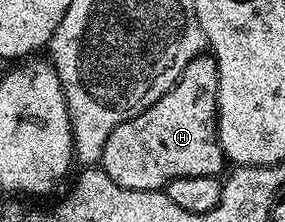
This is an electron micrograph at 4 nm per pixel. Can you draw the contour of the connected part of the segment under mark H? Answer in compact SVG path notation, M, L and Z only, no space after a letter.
M210 55L193 57L188 67L184 67L177 83L159 101L152 103L152 107L148 107L140 115L120 123L120 127L116 127L112 135L108 135L108 143L104 143L100 168L112 180L120 183L120 187L129 189L162 191L172 179L184 179L188 175L218 177L221 174L222 165L227 164L227 159L218 142L217 111L218 64Z

